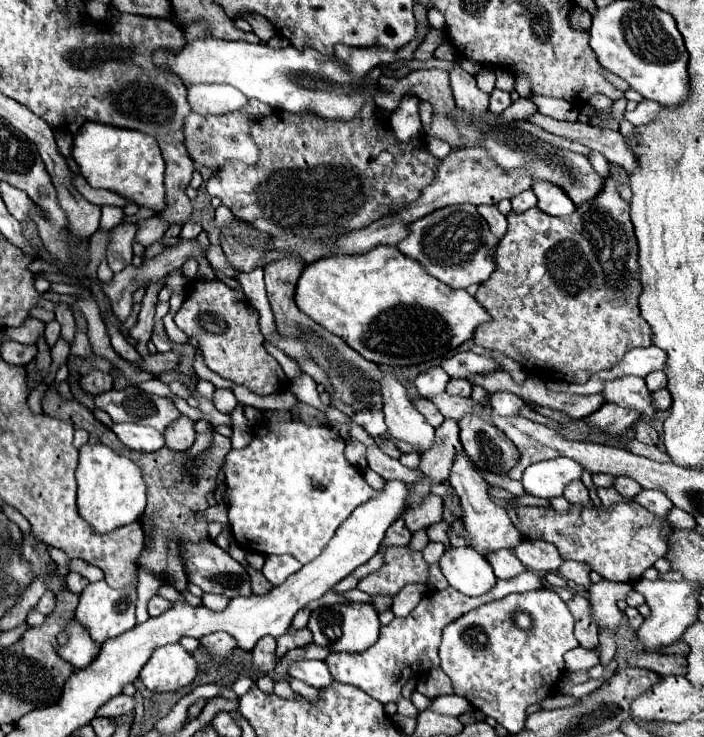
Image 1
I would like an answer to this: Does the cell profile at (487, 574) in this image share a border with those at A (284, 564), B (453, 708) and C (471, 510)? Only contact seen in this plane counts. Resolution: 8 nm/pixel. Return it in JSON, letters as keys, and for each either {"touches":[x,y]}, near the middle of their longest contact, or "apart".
{"A":"apart","B":"apart","C":{"touches":[476,550]}}

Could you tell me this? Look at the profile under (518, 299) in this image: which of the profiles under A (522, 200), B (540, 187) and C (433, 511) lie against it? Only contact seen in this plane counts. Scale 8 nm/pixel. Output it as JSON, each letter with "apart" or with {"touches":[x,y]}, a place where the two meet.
{"A":{"touches":[524,210]},"B":{"touches":[553,215]},"C":"apart"}

